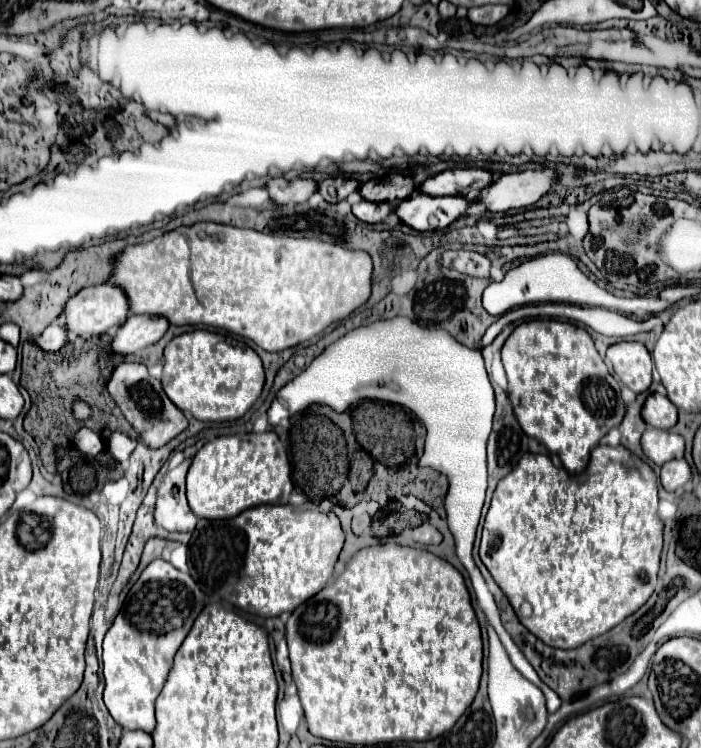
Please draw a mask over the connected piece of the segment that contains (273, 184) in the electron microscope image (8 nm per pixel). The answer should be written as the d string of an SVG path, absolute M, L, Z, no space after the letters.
M275 178L267 182L267 190L271 200L277 204L289 204L289 202L307 202L317 192L319 182L311 178L297 178L297 180L283 180Z

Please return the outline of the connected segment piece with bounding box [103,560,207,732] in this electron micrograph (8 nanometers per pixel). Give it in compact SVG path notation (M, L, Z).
M153 560L131 586L121 612L103 640L103 700L123 730L153 732L155 698L167 680L173 656L205 604L207 596L195 580L167 560Z

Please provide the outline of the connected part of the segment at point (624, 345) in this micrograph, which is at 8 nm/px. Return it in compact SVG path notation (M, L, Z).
M619 342L607 350L607 358L613 364L619 380L633 392L645 392L651 384L653 360L647 348L639 342Z

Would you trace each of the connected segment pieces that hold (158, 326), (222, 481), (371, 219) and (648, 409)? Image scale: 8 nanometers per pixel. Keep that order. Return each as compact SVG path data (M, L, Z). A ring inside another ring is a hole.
M133 314L113 336L111 346L115 352L123 356L139 354L143 348L159 342L167 330L169 330L169 324L167 320L163 320L163 316Z
M275 432L261 434L237 434L237 436L219 436L213 442L207 442L193 458L187 472L187 500L197 518L235 518L247 508L259 504L287 504L293 490L292 470L287 450L279 442Z
M363 200L359 204L353 204L353 214L361 222L367 222L367 224L383 222L389 214L393 214L393 210L395 210L395 204L391 204L391 202L369 202L369 200Z
M653 392L645 400L641 416L649 426L669 430L677 422L677 408L671 404L671 400L667 396Z

